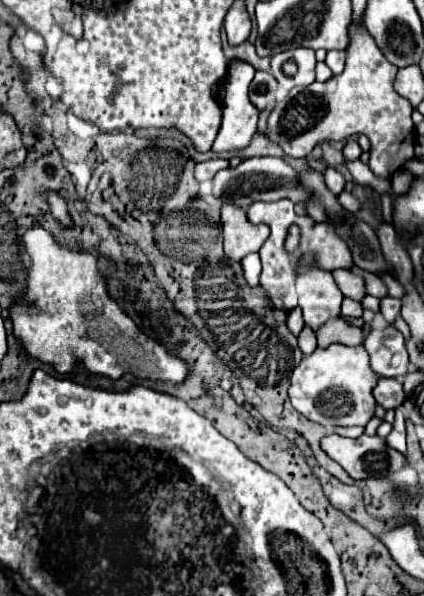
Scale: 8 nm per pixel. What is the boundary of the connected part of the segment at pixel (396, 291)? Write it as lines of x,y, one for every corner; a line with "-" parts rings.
381,274
381,276
379,277
383,280
383,282
385,282
385,285
389,289
388,291
389,296
399,299
401,299
404,296
405,291
403,287
394,278
386,274

